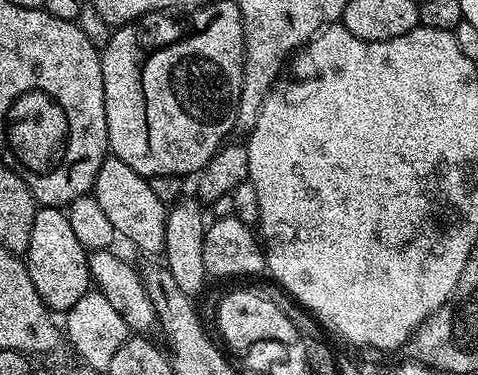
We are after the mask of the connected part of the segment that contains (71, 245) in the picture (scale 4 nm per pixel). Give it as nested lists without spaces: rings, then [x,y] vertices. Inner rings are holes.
[[[38,208],[33,230],[31,231],[31,243],[29,244],[27,254],[27,264],[31,279],[37,284],[37,290],[40,291],[42,297],[48,299],[47,304],[50,310],[58,311],[57,309],[61,309],[60,311],[68,311],[81,296],[90,292],[89,253],[79,243],[79,239],[75,239],[75,231],[71,231],[69,215],[64,208]]]

